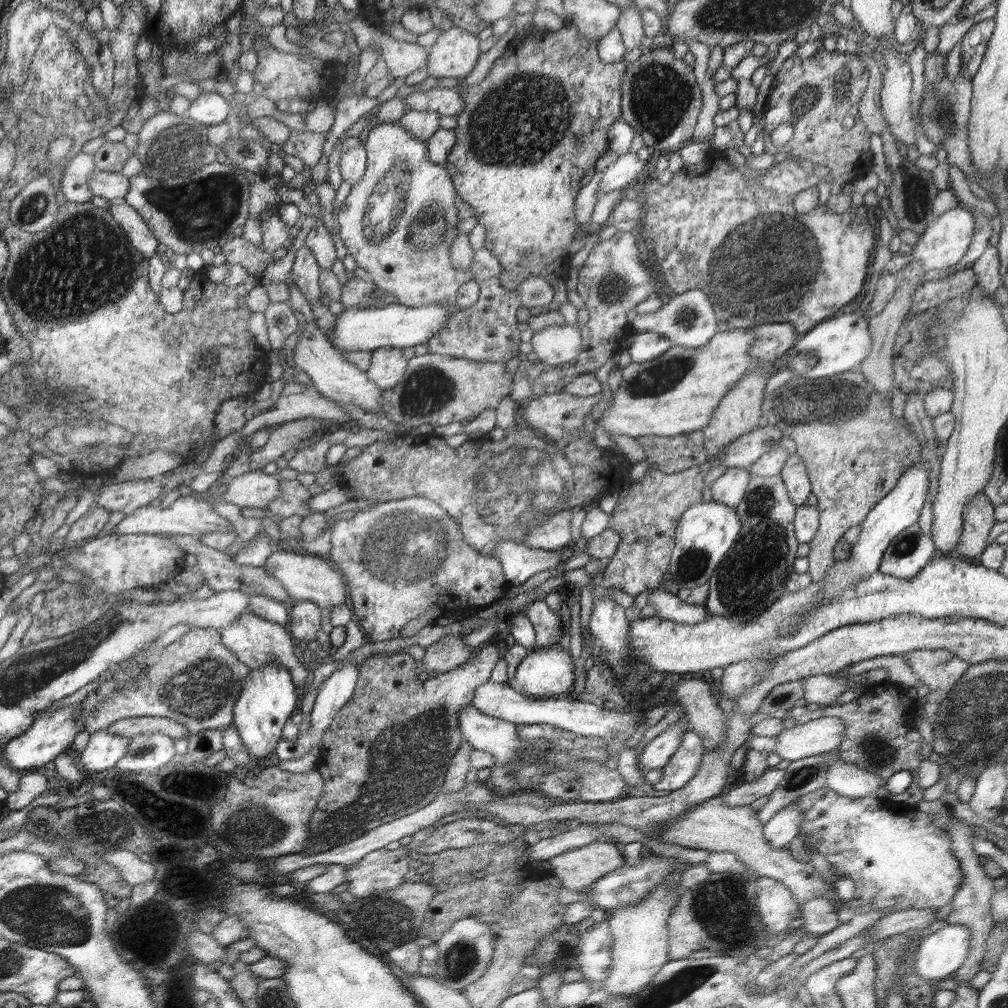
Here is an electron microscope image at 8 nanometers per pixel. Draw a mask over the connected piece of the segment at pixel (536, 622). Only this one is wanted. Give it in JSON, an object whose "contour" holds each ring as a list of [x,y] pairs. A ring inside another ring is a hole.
{"contour":[[[545,599],[535,600],[526,610],[535,630],[537,648],[550,648],[560,642],[560,637],[566,633],[566,628],[560,617],[554,613]]]}

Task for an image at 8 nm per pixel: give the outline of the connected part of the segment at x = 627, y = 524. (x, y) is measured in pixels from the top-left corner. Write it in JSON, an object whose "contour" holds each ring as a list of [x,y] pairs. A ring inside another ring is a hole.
{"contour":[[[708,461],[672,474],[648,468],[642,481],[630,482],[624,501],[611,512],[609,527],[621,534],[621,543],[615,556],[606,561],[599,584],[622,589],[630,596],[638,596],[652,584],[660,584],[664,572],[669,570],[668,562],[674,548],[674,530],[685,512],[703,501],[704,476],[713,465]]]}

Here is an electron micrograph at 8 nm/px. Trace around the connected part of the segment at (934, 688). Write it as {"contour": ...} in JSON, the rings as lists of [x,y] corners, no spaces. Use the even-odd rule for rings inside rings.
{"contour":[[[946,649],[915,650],[903,657],[911,671],[929,688],[923,715],[928,722],[934,724],[942,701],[966,672],[970,663]]]}

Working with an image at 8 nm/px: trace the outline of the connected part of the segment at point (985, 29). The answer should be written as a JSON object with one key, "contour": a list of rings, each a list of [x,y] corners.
{"contour":[[[985,19],[984,21],[975,23],[961,38],[962,76],[970,76],[970,78],[972,78],[976,75],[994,27],[994,19]]]}

